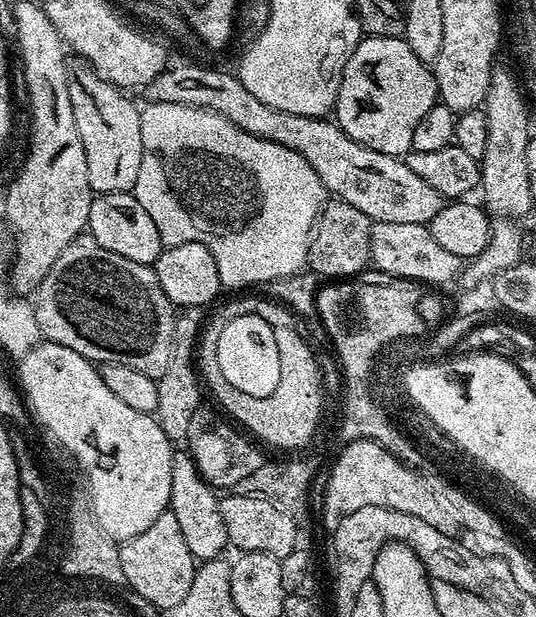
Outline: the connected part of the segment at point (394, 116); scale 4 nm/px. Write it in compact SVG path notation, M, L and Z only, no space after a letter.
M364 36L360 45L348 55L336 99L334 120L354 142L382 154L404 158L412 151L414 129L418 122L422 122L426 110L437 103L436 76L431 67L420 60L414 50L410 50L403 36Z

